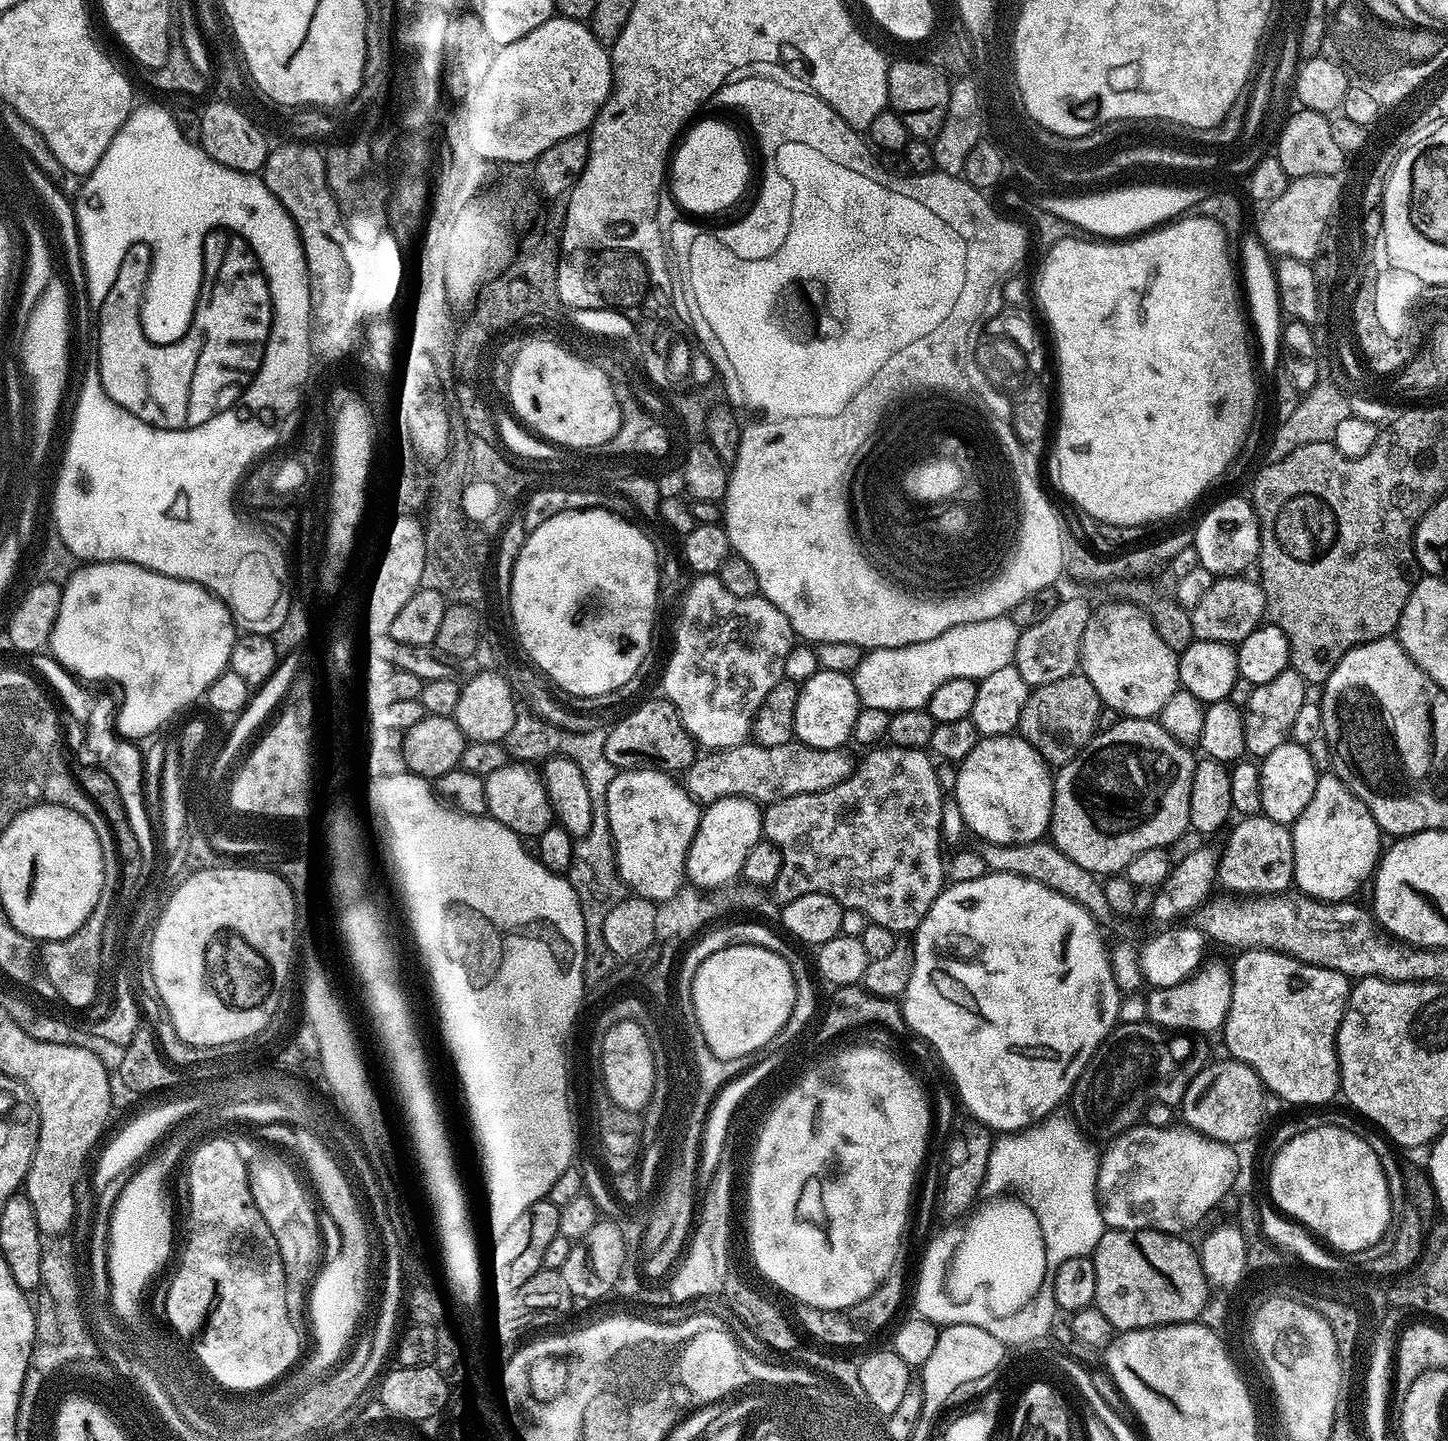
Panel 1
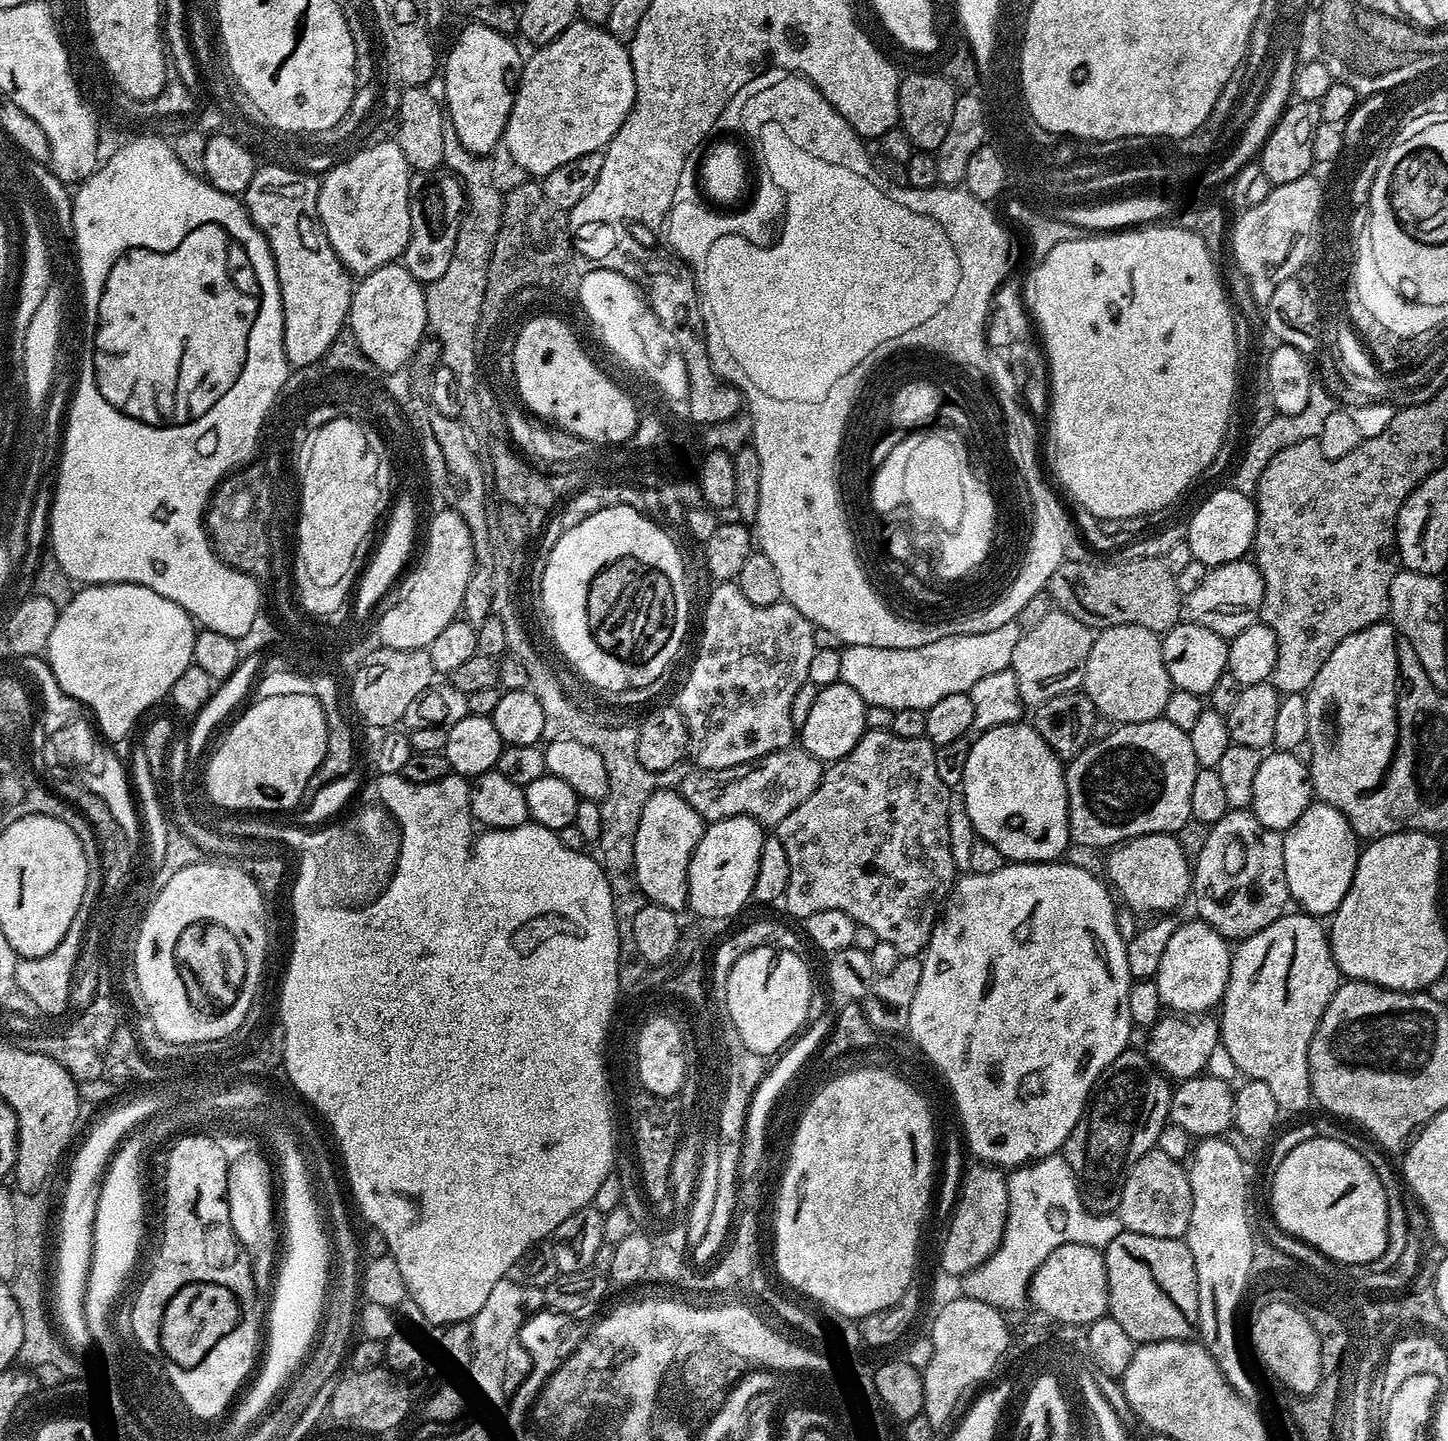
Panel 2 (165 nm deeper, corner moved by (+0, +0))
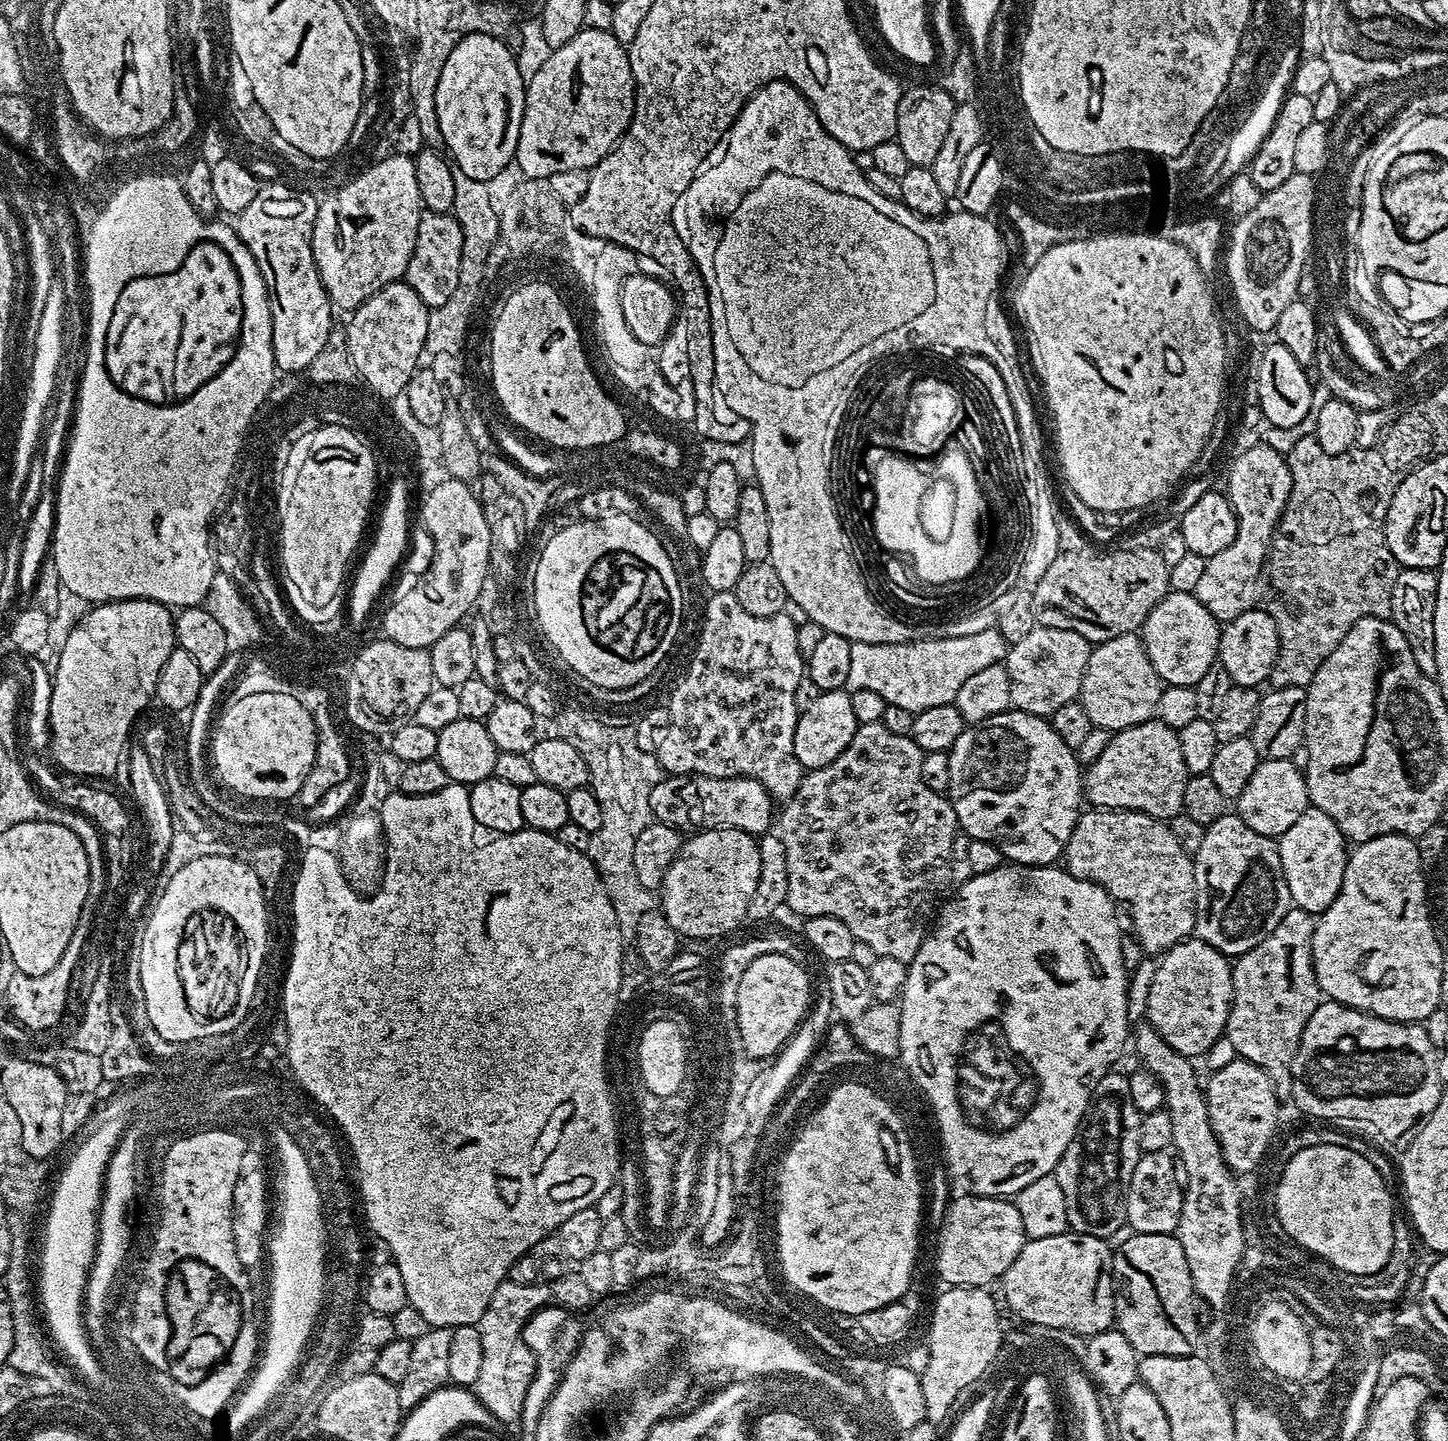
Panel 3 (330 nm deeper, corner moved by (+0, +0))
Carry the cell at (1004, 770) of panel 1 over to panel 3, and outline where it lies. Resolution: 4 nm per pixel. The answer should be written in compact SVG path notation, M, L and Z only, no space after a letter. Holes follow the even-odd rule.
M1009 710L1002 714L994 714L980 724L965 727L964 732L958 738L958 742L954 742L954 746L948 752L948 761L950 762L950 786L946 795L952 801L952 809L961 833L973 840L994 842L994 846L998 846L998 850L1003 854L1005 861L1013 864L1052 866L1063 857L1066 842L1070 842L1070 834L1074 830L1076 820L1082 811L1082 805L1080 805L1080 800L1082 804L1082 765L1077 762L1073 748L1066 746L1066 742L1062 742L1062 738L1058 738L1058 734L1054 734L1051 723L1045 717Z

